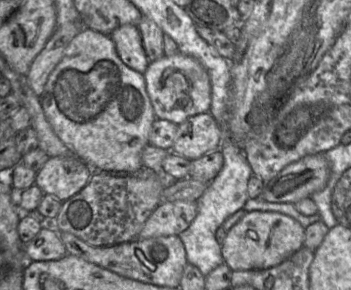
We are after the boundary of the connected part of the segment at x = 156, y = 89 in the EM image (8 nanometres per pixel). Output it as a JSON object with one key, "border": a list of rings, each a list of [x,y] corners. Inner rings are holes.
{"border":[[[177,53],[149,63],[143,74],[146,91],[157,119],[171,121],[177,125],[187,118],[209,112],[211,106],[211,82],[206,69],[195,58]]]}

